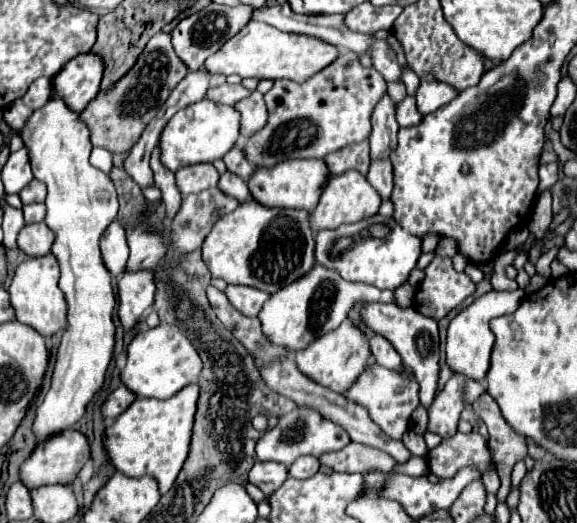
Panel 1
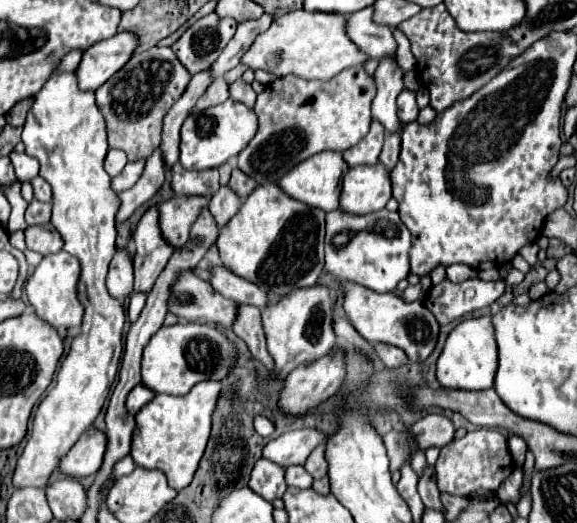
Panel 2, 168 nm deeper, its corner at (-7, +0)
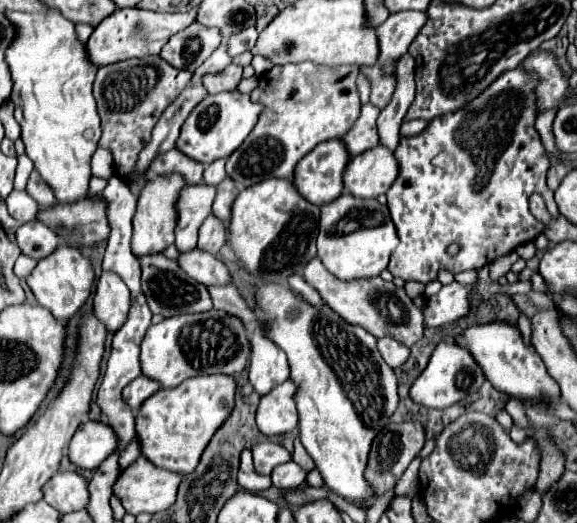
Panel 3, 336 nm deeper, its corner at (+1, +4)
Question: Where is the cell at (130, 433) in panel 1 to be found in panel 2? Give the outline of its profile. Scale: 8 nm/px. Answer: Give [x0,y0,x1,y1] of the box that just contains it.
[133,381,223,491]

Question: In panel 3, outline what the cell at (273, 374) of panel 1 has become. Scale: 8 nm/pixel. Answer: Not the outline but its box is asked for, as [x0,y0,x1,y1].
[207,285,257,327]

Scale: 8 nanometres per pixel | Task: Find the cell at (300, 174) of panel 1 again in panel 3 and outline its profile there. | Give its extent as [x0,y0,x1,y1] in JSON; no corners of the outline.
[293,139,349,205]

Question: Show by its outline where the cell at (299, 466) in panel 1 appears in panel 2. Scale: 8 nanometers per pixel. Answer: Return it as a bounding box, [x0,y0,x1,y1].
[285,465,313,489]

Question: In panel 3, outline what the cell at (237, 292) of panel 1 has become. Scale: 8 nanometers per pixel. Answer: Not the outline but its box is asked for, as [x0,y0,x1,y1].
[179,249,231,285]

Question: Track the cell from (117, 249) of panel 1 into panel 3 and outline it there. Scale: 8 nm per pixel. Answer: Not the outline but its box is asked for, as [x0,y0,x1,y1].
[93,271,129,333]

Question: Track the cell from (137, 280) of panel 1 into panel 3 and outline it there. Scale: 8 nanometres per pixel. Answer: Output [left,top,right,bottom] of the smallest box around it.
[131,175,185,257]

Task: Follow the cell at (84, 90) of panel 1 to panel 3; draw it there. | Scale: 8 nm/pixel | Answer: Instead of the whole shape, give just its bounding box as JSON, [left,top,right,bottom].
[85,7,197,67]

